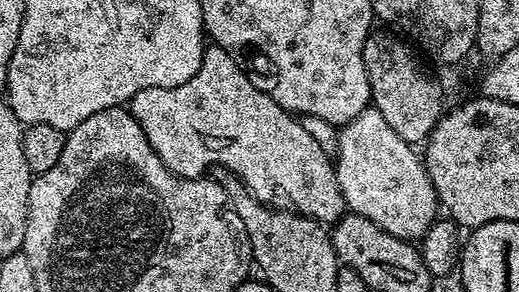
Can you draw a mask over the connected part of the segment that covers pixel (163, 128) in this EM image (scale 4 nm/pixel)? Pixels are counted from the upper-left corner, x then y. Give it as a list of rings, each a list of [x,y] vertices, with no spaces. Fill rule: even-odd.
[[[206,46],[199,73],[195,73],[191,81],[183,81],[183,85],[174,87],[152,87],[135,93],[131,110],[151,149],[159,153],[163,165],[184,179],[202,178],[212,163],[221,163],[217,165],[232,175],[238,175],[246,189],[261,203],[276,204],[276,199],[282,195],[289,202],[286,204],[298,215],[306,215],[326,225],[337,223],[347,214],[334,160],[319,145],[319,141],[315,141],[315,137],[303,129],[300,118],[284,111],[267,93],[255,89],[237,58],[222,47]]]

